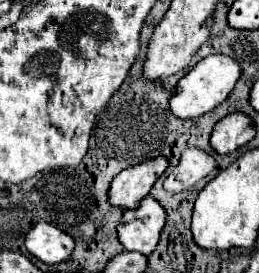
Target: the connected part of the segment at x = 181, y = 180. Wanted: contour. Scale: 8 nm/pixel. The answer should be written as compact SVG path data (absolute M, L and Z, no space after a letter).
M188 148L180 156L178 166L166 176L164 190L170 194L190 190L196 182L206 178L214 170L214 158L198 148Z

